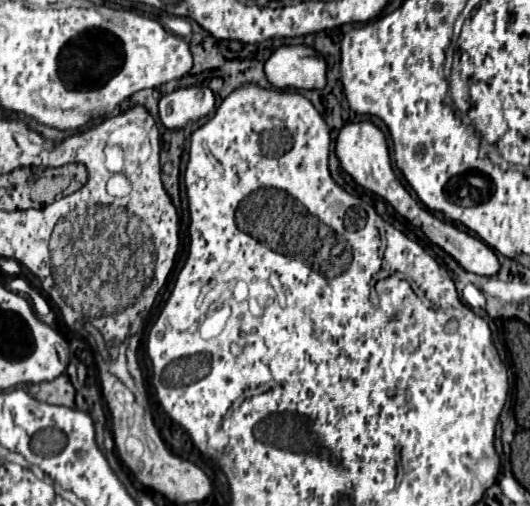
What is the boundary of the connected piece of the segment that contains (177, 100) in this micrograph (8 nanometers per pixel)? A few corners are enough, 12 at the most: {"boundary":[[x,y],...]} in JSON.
{"boundary":[[180,88],[160,98],[168,130],[214,110],[210,88]]}

